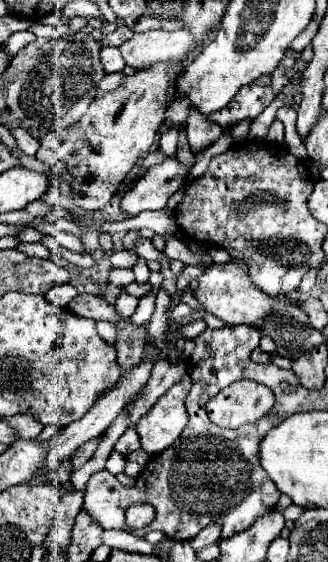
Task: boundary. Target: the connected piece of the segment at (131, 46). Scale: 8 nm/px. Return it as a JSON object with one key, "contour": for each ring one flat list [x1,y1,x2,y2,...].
{"contour":[[181,29,166,33,142,33,134,35,134,39,122,43,120,51,126,65,134,67,136,71,148,69,158,61,182,61,184,55,194,49,196,41,189,29]]}

